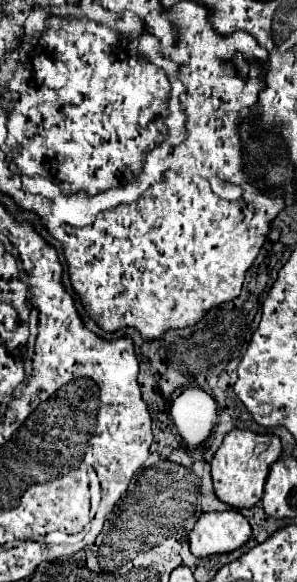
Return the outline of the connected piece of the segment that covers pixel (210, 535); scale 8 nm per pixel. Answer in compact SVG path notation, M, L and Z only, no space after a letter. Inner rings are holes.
M237 511L205 513L195 523L189 549L195 557L213 557L233 553L251 537L249 521Z

